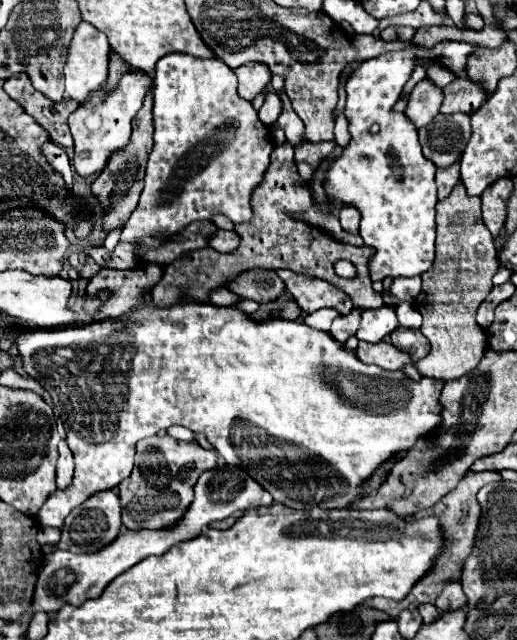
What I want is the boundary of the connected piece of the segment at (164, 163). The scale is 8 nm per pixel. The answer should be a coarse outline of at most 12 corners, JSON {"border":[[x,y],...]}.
{"border":[[220,59],[154,69],[154,149],[120,239],[252,217],[272,133]]}

